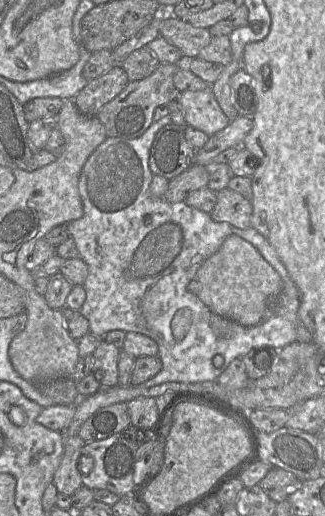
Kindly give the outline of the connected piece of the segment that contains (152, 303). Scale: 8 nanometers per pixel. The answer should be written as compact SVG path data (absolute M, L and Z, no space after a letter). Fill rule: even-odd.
M167 115L160 120L154 121L149 126L149 128L140 137L136 139L122 139L117 137L107 137L105 141L102 142L88 157L79 176L78 191L82 200L83 216L80 219L71 221L67 224L67 228L71 234L71 238L74 239L76 246L78 248L79 258L81 258L88 266L88 276L83 284L83 287L86 291L86 299L79 311L89 321L90 332L96 337L100 338L101 340L102 337L105 335L105 333L112 330L122 330L124 332L136 332L152 338L158 344L158 348L159 348L158 357L161 359L162 369L153 378L147 380L142 384L139 384L140 386L146 388L153 387L167 382L194 383L194 382L203 382L203 381L217 381L218 377L222 374L222 372L229 366L229 364L234 359L242 358L251 349L257 347L271 347L275 349L282 349L283 347L297 340L297 332L294 324L283 316L273 316L270 319L266 320L265 322L262 322L252 327L243 326L244 330L235 333L233 336L229 338L218 338L216 334L213 332L210 325L210 317L213 312L209 309L209 307L207 307L200 300L200 298L197 295L194 295L187 291L188 283L196 276L196 273L200 268L200 266L212 255L214 255L219 250L224 240L232 234L238 235L244 240L254 245L255 248L264 257L264 259L274 267L274 269L278 272L278 274L280 275L283 281L282 293L285 296L287 296L287 301L288 301L288 294L298 293L298 288L293 282L293 280L291 279L291 277L289 276L289 273L285 265L280 260L274 247L260 232L258 232L252 226L248 229L240 229L234 227L228 222L217 222L211 218L209 213L203 212L201 210L189 206L185 201L181 201L177 203L168 203L163 198L156 198L151 195L150 185L152 183L152 179L154 176L149 166L149 155L150 155L151 146L157 132L162 127L171 123L173 123L171 117ZM215 355L222 355L224 358L224 364L219 368L216 368L213 365L213 357Z

